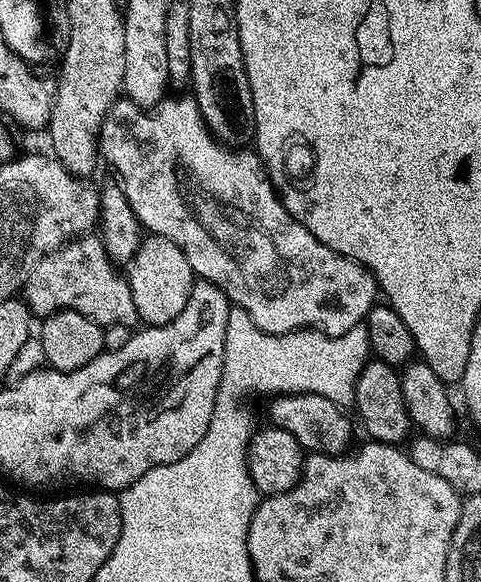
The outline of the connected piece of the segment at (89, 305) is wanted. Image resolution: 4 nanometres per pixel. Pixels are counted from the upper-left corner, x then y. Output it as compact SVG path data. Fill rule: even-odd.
M87 233L62 244L57 251L40 260L26 279L24 298L38 317L53 315L56 311L75 311L96 321L103 329L113 323L133 328L139 322L136 301L132 301L129 278L118 271L121 270L108 257L101 238Z

